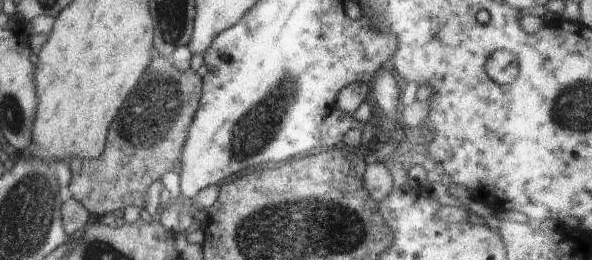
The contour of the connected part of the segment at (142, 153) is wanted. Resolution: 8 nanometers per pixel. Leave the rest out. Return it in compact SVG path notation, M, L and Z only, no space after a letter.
M155 56L151 66L141 76L137 88L129 94L129 98L123 102L121 110L113 118L109 126L106 147L101 156L94 159L71 157L67 159L71 170L69 190L72 198L81 203L95 216L104 217L105 214L120 214L127 206L142 206L147 202L146 190L161 176L168 171L175 170L179 173L180 156L183 145L188 135L188 128L193 120L194 114L200 105L202 97L202 77L190 70L181 72L173 63L166 58Z

